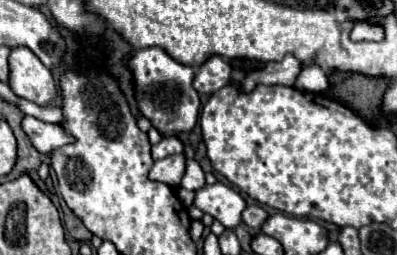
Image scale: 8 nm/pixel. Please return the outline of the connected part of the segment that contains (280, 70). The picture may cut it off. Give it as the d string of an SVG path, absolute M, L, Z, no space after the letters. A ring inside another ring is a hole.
M286 54L284 60L268 62L262 70L256 70L256 72L248 74L244 80L234 80L234 82L242 84L242 88L246 92L252 90L256 84L284 84L284 86L292 86L300 72L302 72L302 62L296 56Z

